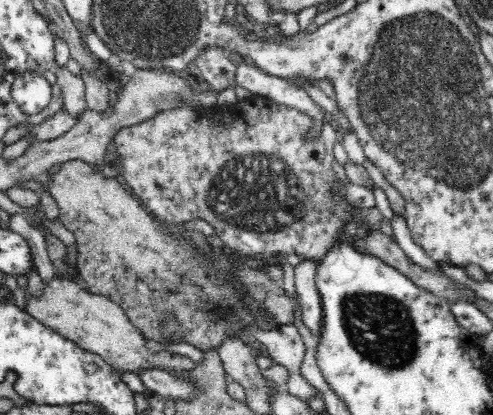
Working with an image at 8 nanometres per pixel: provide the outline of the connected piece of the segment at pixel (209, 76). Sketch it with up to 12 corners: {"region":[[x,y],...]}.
{"region":[[217,47],[195,62],[216,93],[236,87],[236,63]]}

